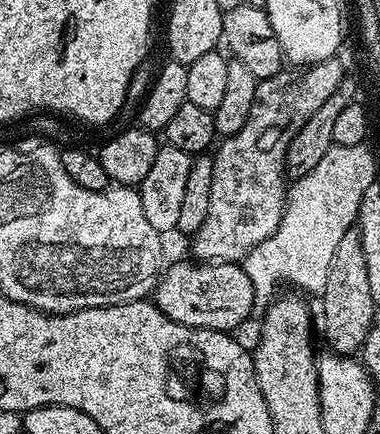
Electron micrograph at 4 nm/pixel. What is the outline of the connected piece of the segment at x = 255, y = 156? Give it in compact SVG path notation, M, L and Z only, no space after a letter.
M334 57L327 61L310 63L300 69L283 69L278 75L258 82L255 105L251 105L251 113L243 129L239 129L239 133L234 135L224 136L216 144L217 152L212 152L211 202L207 208L207 221L203 221L203 225L199 225L199 229L191 237L194 260L236 263L244 260L245 255L255 245L267 241L267 237L277 232L277 226L285 212L287 194L285 155L295 133L299 133L299 129L307 125L311 113L319 113L319 109L323 109L323 101L327 101L327 97L331 97L331 93L335 93L335 89L339 89L339 85L346 79L347 71L339 60L340 58Z

